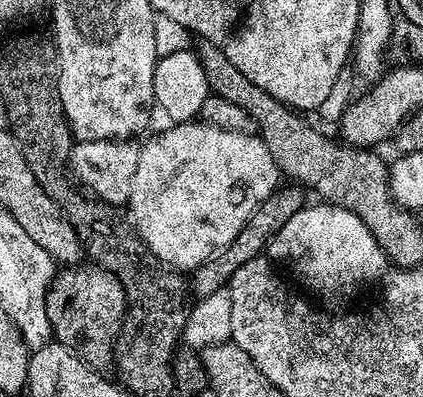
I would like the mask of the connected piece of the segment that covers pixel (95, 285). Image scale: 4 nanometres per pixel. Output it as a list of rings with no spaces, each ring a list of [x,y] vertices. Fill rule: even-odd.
[[[78,263],[62,268],[49,285],[49,294],[45,300],[47,317],[53,328],[53,337],[56,344],[65,345],[79,359],[83,359],[98,371],[112,366],[117,352],[117,339],[121,335],[121,325],[125,321],[127,304],[125,289],[121,285],[121,278],[112,269],[100,267],[96,263]]]

